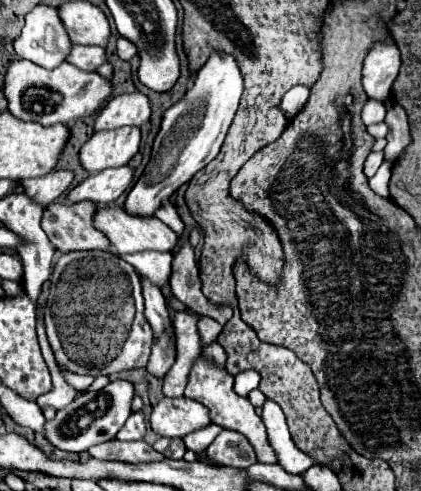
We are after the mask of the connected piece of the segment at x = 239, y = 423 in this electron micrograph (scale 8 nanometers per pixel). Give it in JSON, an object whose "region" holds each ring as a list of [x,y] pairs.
{"region":[[[199,354],[199,358],[193,362],[191,372],[189,372],[185,396],[191,398],[191,400],[201,402],[203,406],[207,406],[213,424],[217,424],[221,428],[227,428],[227,430],[241,432],[253,444],[259,462],[265,462],[265,464],[275,464],[277,462],[277,454],[275,454],[275,450],[271,448],[271,444],[267,440],[267,430],[263,426],[263,420],[257,416],[255,406],[249,402],[249,398],[243,398],[233,390],[233,376],[225,368],[215,366],[213,362],[209,362],[207,358],[203,358]]]}

